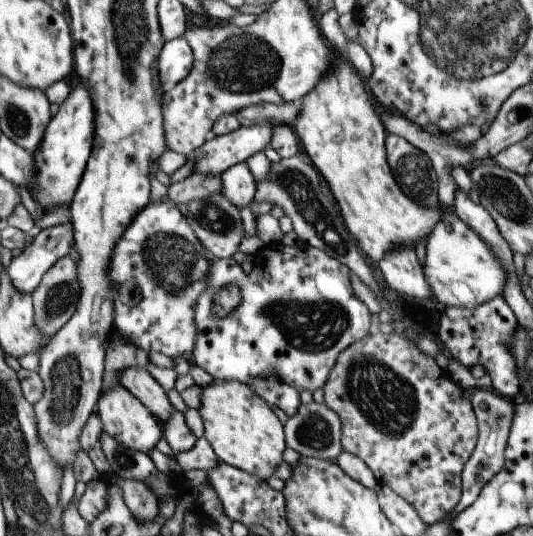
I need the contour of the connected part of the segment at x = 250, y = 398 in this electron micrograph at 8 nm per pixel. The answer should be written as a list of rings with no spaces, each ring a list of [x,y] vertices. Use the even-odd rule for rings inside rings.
[[[213,379],[208,385],[202,386],[198,413],[203,425],[203,436],[210,444],[212,451],[220,462],[251,473],[264,480],[273,473],[273,469],[283,461],[282,450],[286,447],[283,436],[283,425],[276,415],[268,408],[268,404],[258,397],[247,385],[234,380]]]

